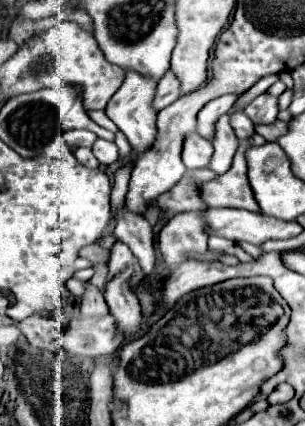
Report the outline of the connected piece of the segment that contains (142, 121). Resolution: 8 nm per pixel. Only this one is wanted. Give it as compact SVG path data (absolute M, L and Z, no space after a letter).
M128 70L122 86L118 88L118 92L110 98L110 102L106 106L106 116L124 132L124 136L128 138L136 156L140 156L148 148L152 148L152 144L156 140L156 110L150 106L152 98L154 98L154 90L156 90L156 82L148 80L142 74Z

